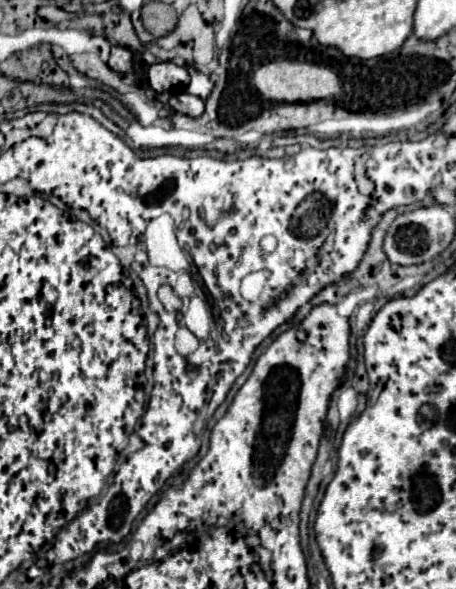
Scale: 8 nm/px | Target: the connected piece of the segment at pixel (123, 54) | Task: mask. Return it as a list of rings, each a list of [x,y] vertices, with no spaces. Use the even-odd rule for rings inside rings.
[[[114,46],[110,60],[108,60],[108,66],[114,72],[132,72],[132,52],[124,46]]]

